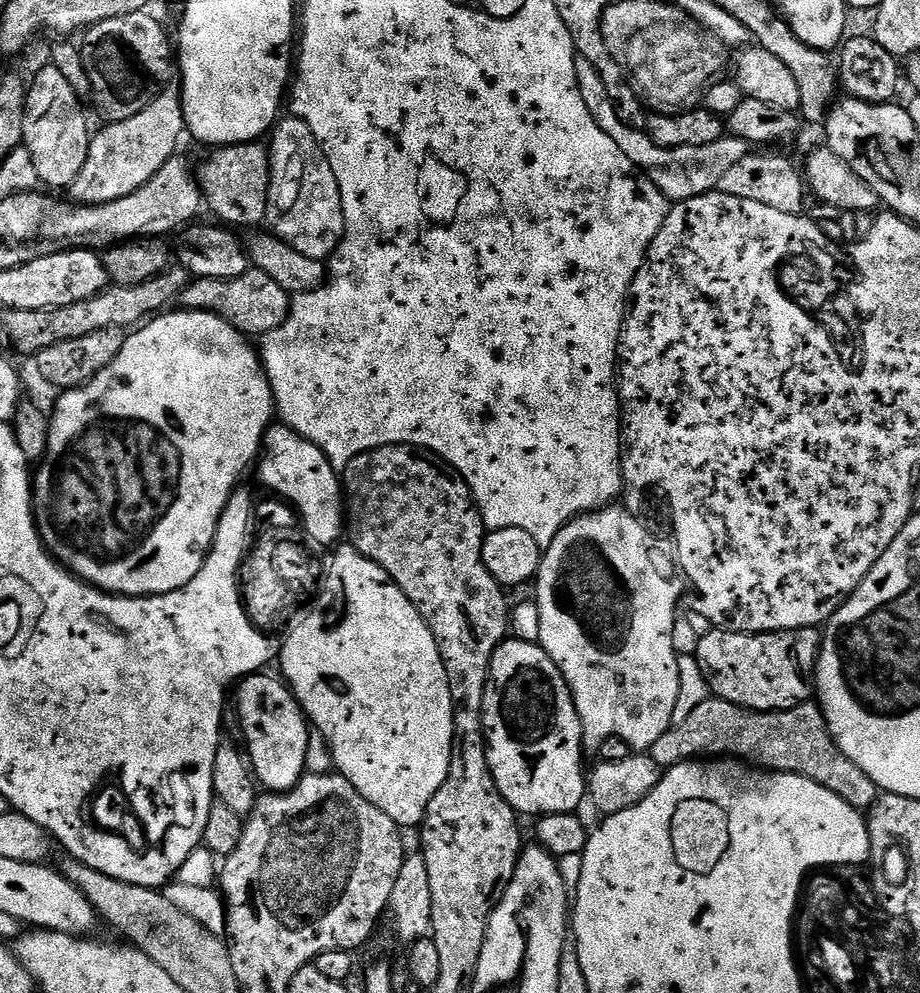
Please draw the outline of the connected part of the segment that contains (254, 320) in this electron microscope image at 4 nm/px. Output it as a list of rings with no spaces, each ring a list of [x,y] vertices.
[[[252,266],[248,272],[232,280],[220,280],[218,277],[193,279],[180,291],[178,304],[181,309],[190,312],[213,312],[249,338],[267,337],[276,331],[282,322],[286,322],[290,307],[290,293],[282,290],[270,274]]]

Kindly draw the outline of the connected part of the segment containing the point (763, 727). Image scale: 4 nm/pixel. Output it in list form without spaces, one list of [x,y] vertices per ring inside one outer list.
[[[709,698],[697,706],[686,722],[675,725],[650,749],[661,770],[701,758],[735,758],[770,772],[789,772],[810,778],[834,790],[850,806],[871,809],[878,799],[875,782],[866,778],[834,742],[819,703],[809,702],[781,712],[755,712],[734,702]]]

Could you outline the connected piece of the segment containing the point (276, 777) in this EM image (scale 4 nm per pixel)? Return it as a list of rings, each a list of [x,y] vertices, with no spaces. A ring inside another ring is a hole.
[[[268,674],[245,676],[235,689],[236,712],[240,715],[240,732],[244,735],[243,747],[255,779],[263,787],[265,784],[268,792],[288,792],[306,772],[310,724],[287,683],[264,675]]]

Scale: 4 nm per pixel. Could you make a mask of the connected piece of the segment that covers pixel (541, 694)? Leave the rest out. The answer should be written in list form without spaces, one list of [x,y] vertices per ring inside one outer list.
[[[515,638],[505,639],[503,644],[499,644],[496,653],[492,655],[492,665],[488,671],[488,685],[486,686],[486,694],[484,695],[484,739],[488,745],[488,765],[490,766],[490,774],[494,778],[494,782],[498,786],[498,790],[502,794],[502,798],[506,798],[506,802],[521,817],[532,816],[531,818],[539,818],[541,816],[549,816],[550,814],[562,814],[563,812],[576,812],[579,804],[586,800],[586,768],[584,772],[584,755],[586,749],[584,747],[584,731],[582,730],[582,722],[580,715],[576,709],[576,703],[572,697],[572,691],[568,689],[566,678],[558,670],[558,666],[550,658],[550,654],[546,654],[546,650],[541,648],[539,643],[530,641],[517,640]]]

